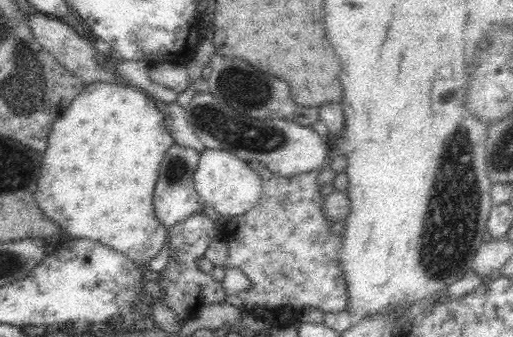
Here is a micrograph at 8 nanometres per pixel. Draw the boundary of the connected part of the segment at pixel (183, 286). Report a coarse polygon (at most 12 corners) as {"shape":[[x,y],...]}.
{"shape":[[200,211],[175,225],[164,303],[178,318],[224,300],[221,283],[197,259],[221,233]]}

